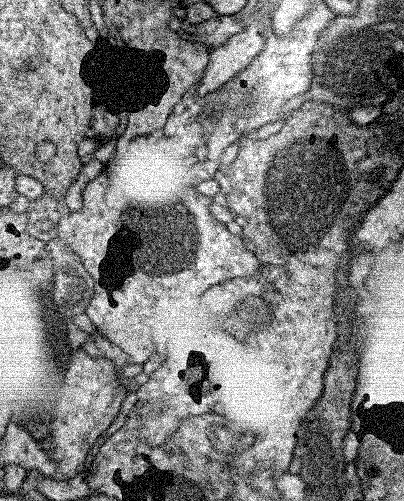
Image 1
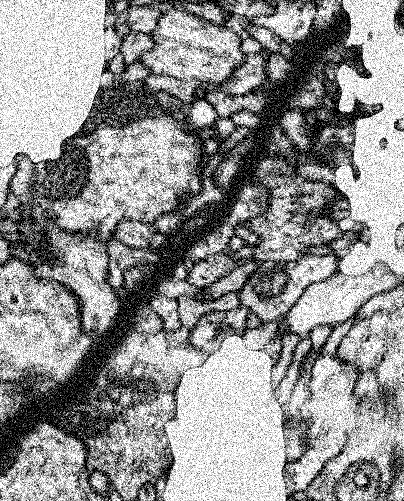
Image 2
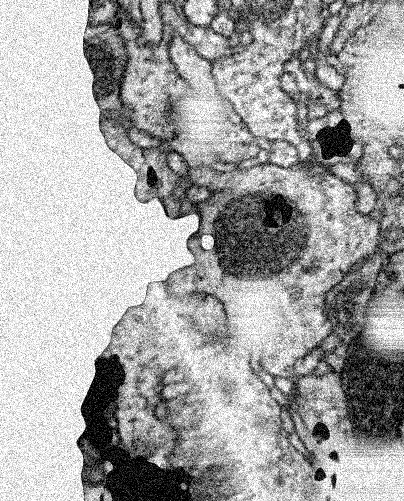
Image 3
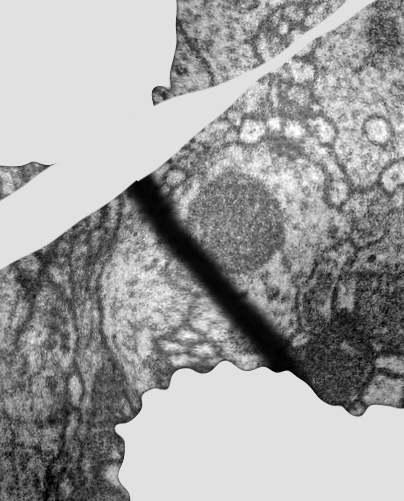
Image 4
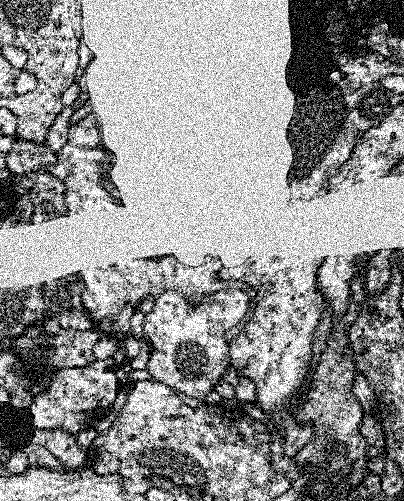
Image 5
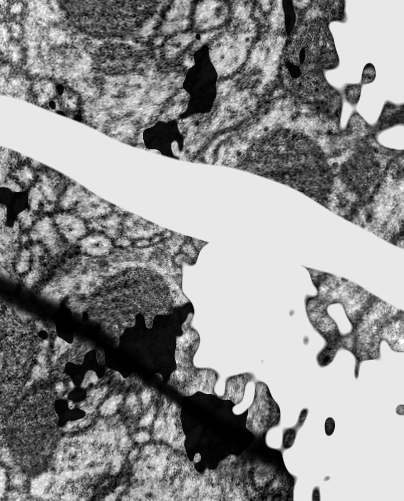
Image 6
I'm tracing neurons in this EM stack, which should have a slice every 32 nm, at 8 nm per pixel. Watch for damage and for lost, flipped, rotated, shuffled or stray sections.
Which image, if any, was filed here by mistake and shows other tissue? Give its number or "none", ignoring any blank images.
2

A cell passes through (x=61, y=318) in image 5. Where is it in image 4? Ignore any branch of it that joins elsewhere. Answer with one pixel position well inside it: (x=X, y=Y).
(x=300, y=339)

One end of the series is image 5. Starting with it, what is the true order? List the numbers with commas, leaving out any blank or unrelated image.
5, 6, 4, 1, 3

